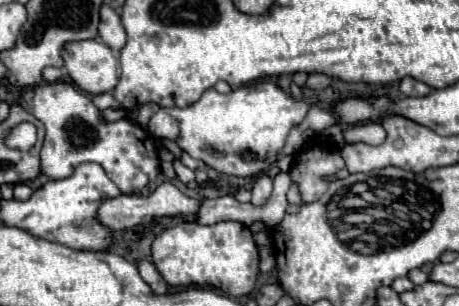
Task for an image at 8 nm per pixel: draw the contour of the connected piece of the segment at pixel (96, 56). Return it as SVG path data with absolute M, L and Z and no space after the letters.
M99 40L65 44L63 60L71 80L87 94L97 96L117 86L119 60L113 50Z

